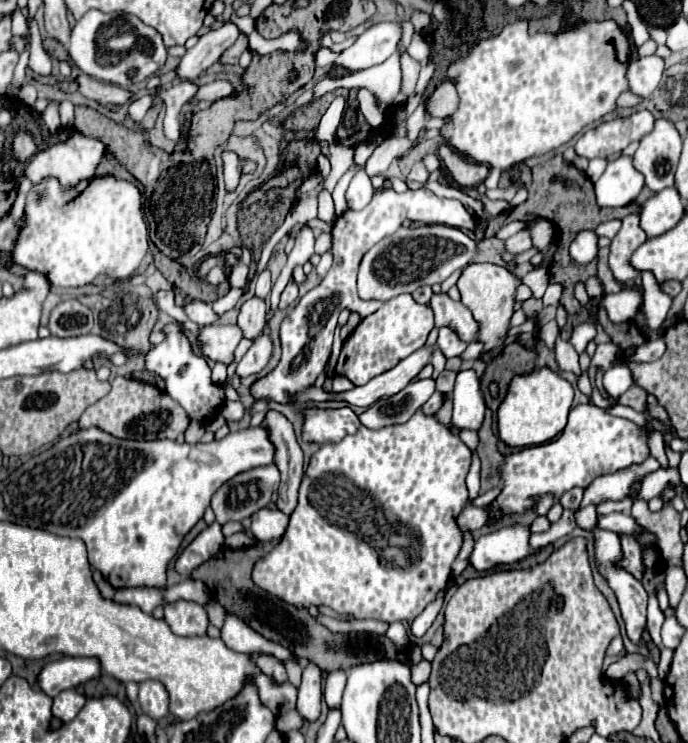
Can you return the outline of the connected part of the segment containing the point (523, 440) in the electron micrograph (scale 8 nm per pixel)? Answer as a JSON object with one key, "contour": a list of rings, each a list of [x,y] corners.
{"contour":[[[549,366],[537,368],[527,374],[517,374],[511,380],[507,396],[497,410],[499,438],[509,446],[533,446],[549,442],[565,428],[571,402],[573,386]]]}

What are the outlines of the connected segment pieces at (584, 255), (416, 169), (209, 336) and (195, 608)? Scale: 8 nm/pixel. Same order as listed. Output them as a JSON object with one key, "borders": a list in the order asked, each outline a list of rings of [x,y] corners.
{"borders":[[[[581,232],[569,248],[571,260],[577,264],[589,264],[597,256],[597,236],[595,232]]],[[[417,162],[417,164],[411,168],[409,176],[407,176],[407,180],[409,180],[409,182],[421,182],[421,184],[425,184],[425,180],[427,180],[427,178],[429,178],[429,172],[425,170],[423,162]]],[[[205,326],[197,336],[197,346],[201,356],[229,364],[233,360],[233,350],[237,348],[243,332],[239,326]]],[[[179,600],[165,606],[165,620],[177,636],[205,636],[207,634],[207,612],[199,604]]]]}

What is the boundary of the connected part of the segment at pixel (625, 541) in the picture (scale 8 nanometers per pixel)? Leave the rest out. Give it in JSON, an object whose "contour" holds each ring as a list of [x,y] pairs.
{"contour":[[[619,534],[619,538],[621,538],[621,552],[623,552],[623,556],[617,562],[617,566],[627,570],[637,580],[643,580],[643,574],[645,574],[645,564],[643,564],[645,548],[643,548],[643,544],[631,534]]]}

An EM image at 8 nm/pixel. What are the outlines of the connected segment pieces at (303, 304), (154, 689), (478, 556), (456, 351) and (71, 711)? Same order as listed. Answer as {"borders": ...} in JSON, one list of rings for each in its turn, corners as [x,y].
{"borders":[[[[427,188],[419,190],[407,190],[403,194],[397,194],[395,190],[375,192],[373,200],[359,212],[347,210],[341,214],[333,226],[333,266],[323,278],[323,282],[309,290],[297,306],[287,314],[287,318],[281,324],[281,360],[279,364],[263,378],[255,380],[249,388],[253,400],[275,400],[275,402],[287,402],[293,394],[307,390],[315,378],[323,372],[323,366],[331,354],[331,342],[333,342],[333,330],[337,326],[337,316],[343,308],[355,310],[361,316],[369,316],[375,312],[383,302],[377,300],[361,300],[357,296],[357,268],[361,264],[361,258],[365,252],[375,246],[385,236],[395,234],[405,220],[419,220],[423,224],[445,224],[455,226],[463,230],[475,230],[477,220],[465,210],[465,206],[459,200],[447,200],[437,198]]],[[[157,680],[141,682],[139,684],[139,704],[141,704],[143,714],[151,716],[153,720],[159,720],[159,718],[167,716],[169,698],[167,698],[165,686]]],[[[505,526],[481,536],[475,542],[471,554],[471,566],[475,570],[491,570],[497,564],[515,564],[531,554],[529,526]]],[[[441,328],[441,330],[439,330],[437,348],[443,352],[445,358],[459,358],[459,356],[465,352],[467,344],[461,342],[461,340],[455,336],[455,332],[451,332],[451,328]]],[[[63,690],[53,698],[53,716],[59,718],[61,722],[71,722],[79,710],[85,706],[85,696],[79,694],[77,690]]]]}

